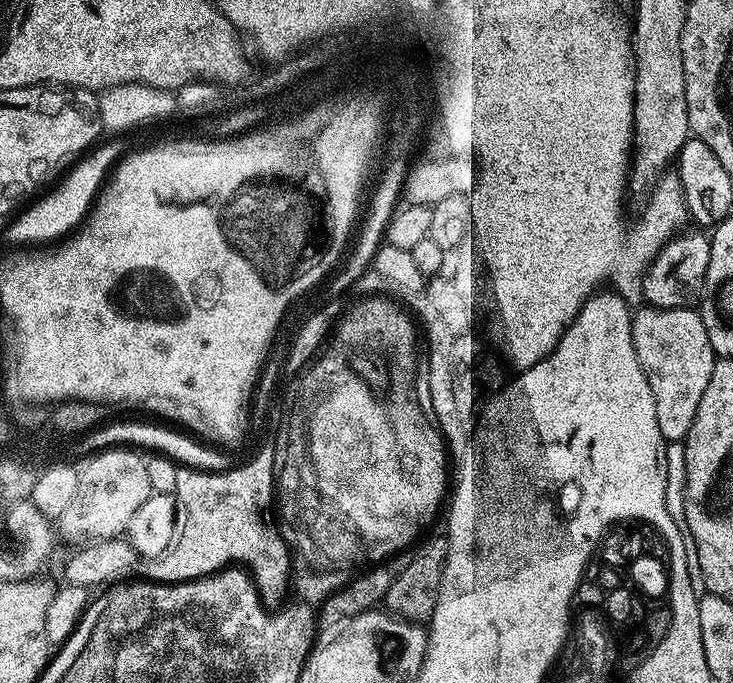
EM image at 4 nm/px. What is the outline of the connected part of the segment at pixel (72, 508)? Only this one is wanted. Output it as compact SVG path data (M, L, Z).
M120 446L87 457L83 461L84 468L79 469L78 490L74 490L70 506L66 506L60 515L59 531L68 533L72 540L80 540L76 542L123 537L130 526L130 520L141 509L142 502L146 502L146 498L153 493L144 461L145 457L139 451L125 450Z

